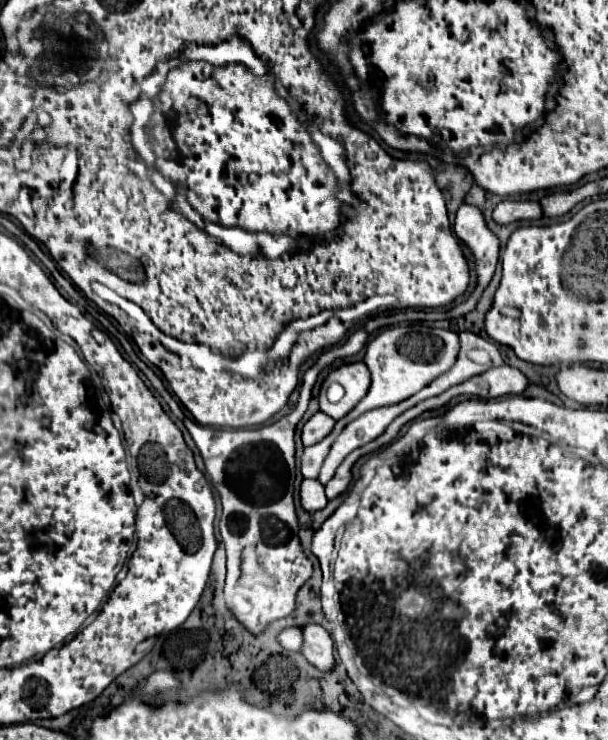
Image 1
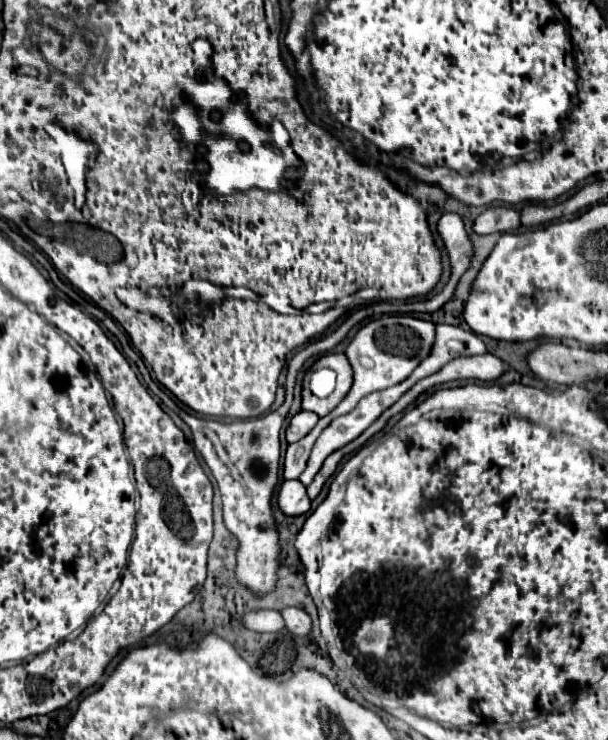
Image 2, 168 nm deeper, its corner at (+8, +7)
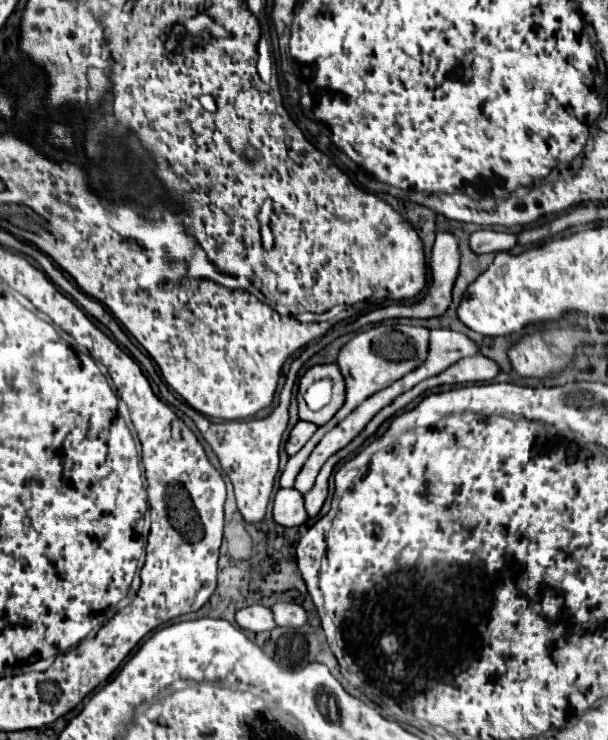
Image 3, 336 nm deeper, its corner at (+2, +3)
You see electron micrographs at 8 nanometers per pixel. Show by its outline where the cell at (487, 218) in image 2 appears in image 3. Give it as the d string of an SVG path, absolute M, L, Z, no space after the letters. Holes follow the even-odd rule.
M477 230L471 234L471 250L485 254L485 252L505 252L517 244L517 234L511 232L497 232L497 230Z

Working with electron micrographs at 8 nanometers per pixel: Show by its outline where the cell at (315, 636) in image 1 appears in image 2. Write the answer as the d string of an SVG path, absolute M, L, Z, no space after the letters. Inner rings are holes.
M283 608L281 616L285 620L285 626L289 626L289 632L295 636L307 636L311 632L311 618L301 608Z

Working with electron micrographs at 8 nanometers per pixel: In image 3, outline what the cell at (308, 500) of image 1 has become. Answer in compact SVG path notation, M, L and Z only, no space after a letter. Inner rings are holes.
M281 488L273 502L273 520L281 526L301 526L307 520L303 494L295 488Z

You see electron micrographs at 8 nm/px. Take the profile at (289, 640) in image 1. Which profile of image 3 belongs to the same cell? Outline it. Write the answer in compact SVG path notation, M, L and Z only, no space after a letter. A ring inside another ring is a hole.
M255 604L255 606L247 606L243 610L237 612L237 624L243 628L243 630L249 630L249 632L267 632L267 630L273 630L277 624L273 620L273 612L261 604Z

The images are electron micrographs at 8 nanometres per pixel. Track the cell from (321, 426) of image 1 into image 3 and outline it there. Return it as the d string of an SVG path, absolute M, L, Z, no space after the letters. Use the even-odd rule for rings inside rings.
M303 420L297 422L289 434L289 440L287 440L287 454L289 456L297 454L303 448L303 444L315 434L315 430L317 430L317 426L311 422L303 422Z

